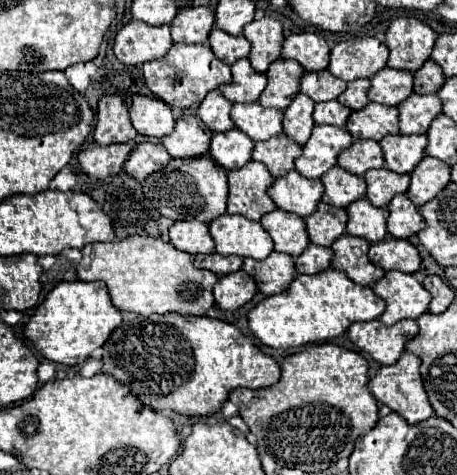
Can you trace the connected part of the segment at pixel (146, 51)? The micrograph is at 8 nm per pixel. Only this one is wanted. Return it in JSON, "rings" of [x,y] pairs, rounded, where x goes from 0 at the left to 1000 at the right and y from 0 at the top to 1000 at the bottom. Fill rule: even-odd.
{"rings":[[[284,42],[249,80],[249,114],[276,139],[302,139],[354,122],[376,101],[372,55],[319,55]]]}

